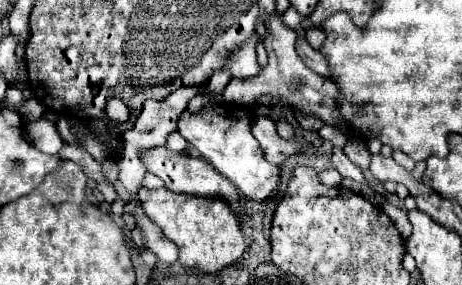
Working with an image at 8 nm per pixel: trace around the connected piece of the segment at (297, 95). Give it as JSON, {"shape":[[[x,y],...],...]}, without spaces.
{"shape":[[[273,16],[271,20],[267,20],[267,38],[265,38],[265,50],[269,54],[269,64],[253,78],[231,78],[231,82],[225,86],[221,98],[228,105],[238,107],[251,106],[261,98],[271,98],[271,100],[281,100],[283,104],[309,114],[309,116],[317,116],[319,120],[323,120],[323,124],[329,124],[337,130],[341,130],[349,140],[357,140],[357,134],[353,132],[351,124],[347,124],[347,120],[341,116],[339,112],[339,86],[329,80],[323,78],[319,74],[315,74],[313,70],[309,70],[301,58],[295,52],[295,40],[297,40],[297,32],[289,30],[279,16]]]}

